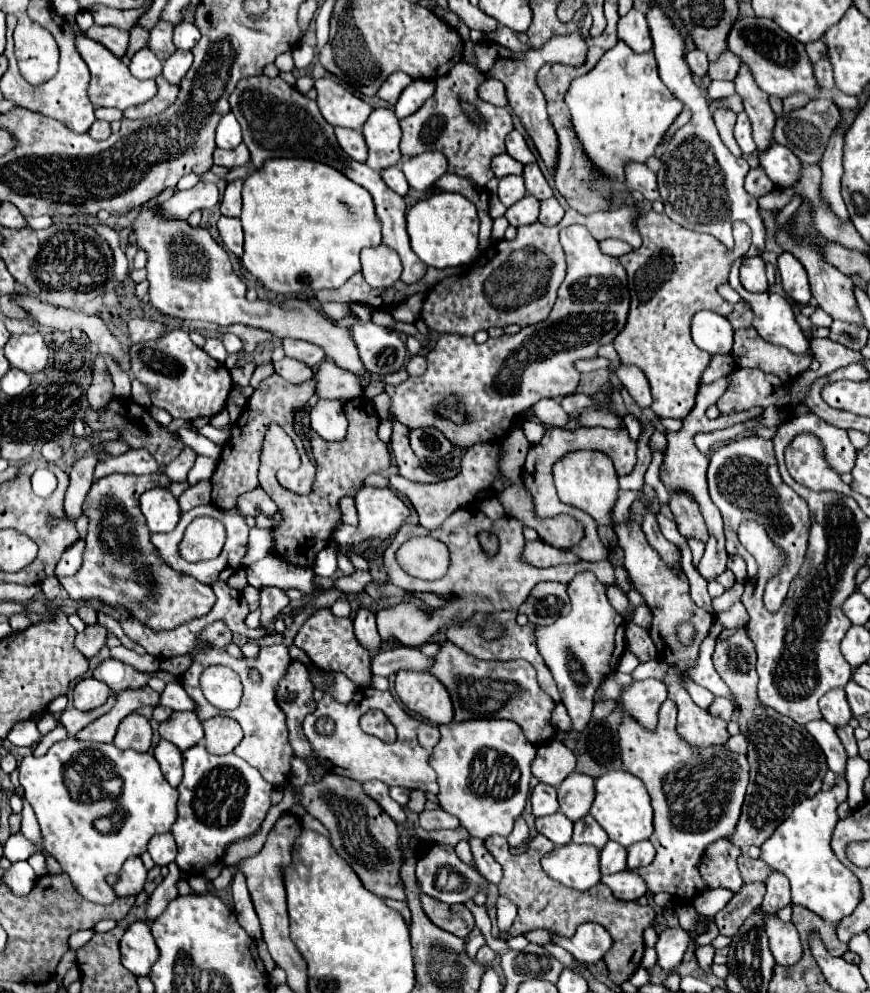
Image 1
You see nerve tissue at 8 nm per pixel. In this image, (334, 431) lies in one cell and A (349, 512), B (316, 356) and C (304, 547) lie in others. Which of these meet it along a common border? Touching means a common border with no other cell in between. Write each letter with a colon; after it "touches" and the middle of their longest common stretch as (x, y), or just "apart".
A: apart
B: apart
C: touches (346, 429)

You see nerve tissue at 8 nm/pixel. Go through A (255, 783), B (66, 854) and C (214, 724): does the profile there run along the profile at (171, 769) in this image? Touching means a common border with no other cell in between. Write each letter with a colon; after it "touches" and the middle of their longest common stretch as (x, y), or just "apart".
A: touches (183, 769)
B: touches (162, 772)
C: apart

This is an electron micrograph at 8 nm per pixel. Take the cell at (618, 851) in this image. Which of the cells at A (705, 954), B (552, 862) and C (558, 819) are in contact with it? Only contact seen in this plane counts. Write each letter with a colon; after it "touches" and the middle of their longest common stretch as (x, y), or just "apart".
A: apart
B: touches (599, 862)
C: apart

